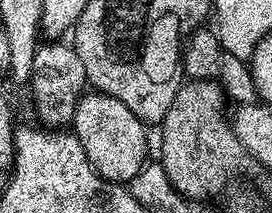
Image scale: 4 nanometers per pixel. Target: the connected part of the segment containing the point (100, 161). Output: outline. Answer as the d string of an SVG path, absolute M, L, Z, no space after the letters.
M97 91L87 92L78 98L72 132L80 139L94 170L105 181L129 183L148 164L146 129L143 121L135 113L128 111L128 107L120 103L120 99Z

